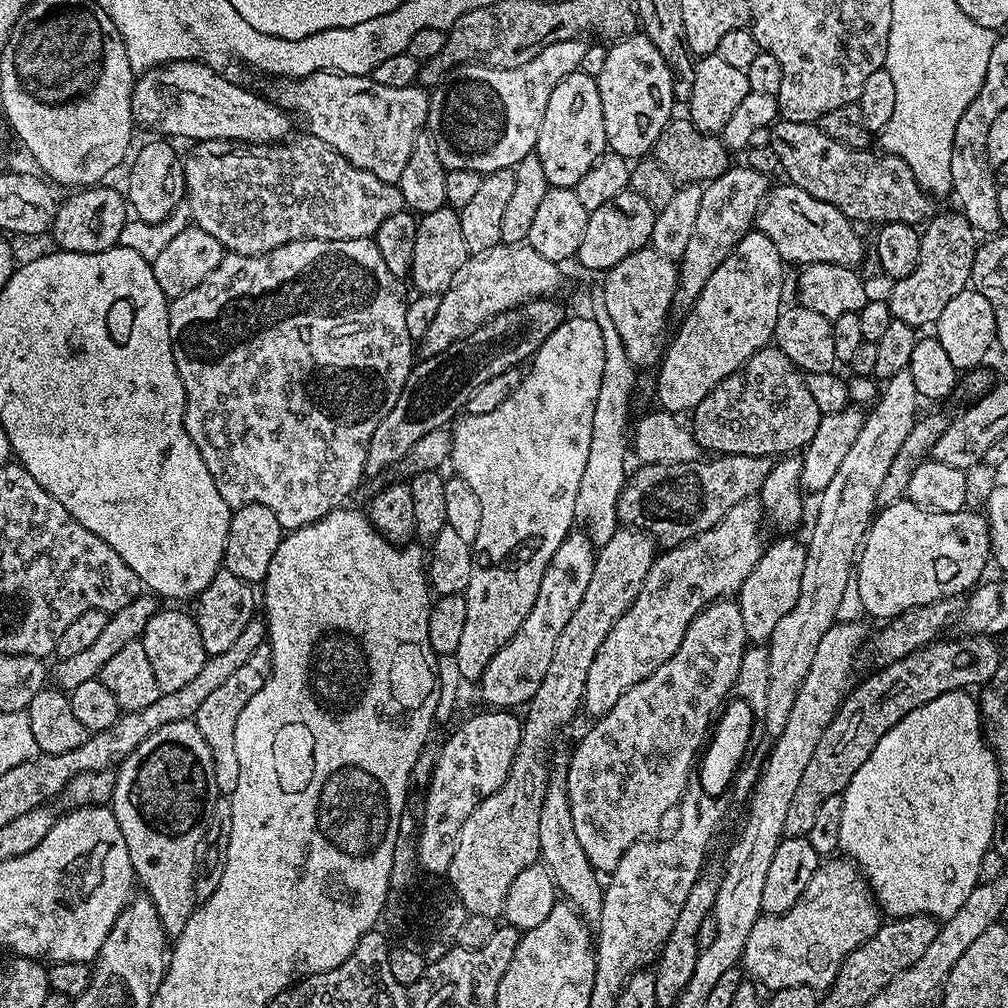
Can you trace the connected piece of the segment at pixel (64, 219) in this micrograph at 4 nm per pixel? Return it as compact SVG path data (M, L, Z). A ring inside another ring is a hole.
M105 186L85 187L73 191L59 201L52 219L50 236L56 239L55 247L65 252L105 252L117 247L123 226L130 219L130 208L123 191L115 192Z

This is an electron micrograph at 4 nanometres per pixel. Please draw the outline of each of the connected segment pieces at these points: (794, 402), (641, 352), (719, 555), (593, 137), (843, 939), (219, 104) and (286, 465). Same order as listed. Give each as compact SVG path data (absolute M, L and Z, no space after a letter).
M777 346L760 348L734 374L714 386L706 398L691 413L690 431L701 449L725 456L767 456L779 458L785 454L799 453L814 438L820 421L820 411L806 390L805 375L792 364L790 358Z
M649 246L622 258L622 262L603 273L606 314L610 314L618 330L618 338L622 338L626 358L630 358L632 364L643 366L657 363L662 348L660 339L664 336L664 323L668 320L668 312L673 311L677 269L677 261L662 258L662 254Z
M759 499L743 500L730 506L730 510L726 510L724 517L714 526L710 526L710 530L690 538L677 548L661 551L657 555L642 582L642 590L638 590L638 596L622 614L622 618L614 622L610 634L606 634L602 646L598 646L594 662L590 662L590 674L586 674L582 705L585 713L588 711L592 718L606 715L622 693L630 690L630 686L642 682L642 678L654 674L654 670L662 666L662 662L666 662L666 658L670 658L674 650L678 650L678 646L682 646L682 638L698 613L721 598L739 593L742 582L750 578L750 570L754 570L754 566L758 566L760 561L760 520L762 524Z
M579 70L566 74L566 78L554 86L550 102L546 102L546 114L542 114L542 126L538 126L538 142L534 149L549 185L573 189L607 148L602 98L596 77Z
M819 875L810 878L810 886L806 886L802 898L798 898L798 902L794 902L794 906L790 906L790 910L777 916L764 914L754 922L754 928L750 930L750 938L746 938L742 968L747 975L749 972L753 976L749 977L761 989L775 990L790 986L806 986L817 990L831 988L833 982L836 981L836 975L842 962L846 962L849 954L859 944L865 944L880 928L882 913L871 891L864 890L864 893L855 900L852 897L850 881L835 880L832 876L826 877L825 880L820 879Z
M173 60L149 67L132 89L132 118L164 138L181 136L187 142L236 140L240 144L279 144L289 139L293 117L265 95L227 80L213 65L198 60Z
M375 239L295 240L261 256L228 252L194 290L169 303L170 342L184 387L184 425L194 446L198 446L198 454L202 454L202 462L206 462L206 470L210 470L210 478L214 478L214 486L218 486L218 494L226 498L233 510L247 504L270 506L281 529L301 528L341 507L360 480L365 479L364 463L370 437L378 430L382 418L394 410L394 402L398 402L398 394L402 394L402 386L406 386L406 378L414 367L414 341L406 334L408 300L400 284L401 281L390 274L386 262L382 262Z

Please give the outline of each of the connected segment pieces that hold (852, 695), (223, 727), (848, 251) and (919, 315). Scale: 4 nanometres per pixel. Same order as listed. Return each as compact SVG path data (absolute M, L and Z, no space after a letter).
M964 634L961 640L948 639L934 640L926 647L910 653L906 658L885 663L873 676L866 677L861 684L859 681L849 691L844 698L844 703L840 705L836 716L830 722L826 734L822 734L822 742L818 742L813 756L810 757L810 763L806 765L806 771L802 773L802 782L798 782L798 790L794 790L794 798L790 802L790 810L784 827L787 835L807 836L810 826L814 826L814 817L818 814L818 809L822 807L822 802L826 802L826 798L843 793L848 787L850 778L858 774L862 762L866 762L874 746L878 746L878 738L882 738L886 730L898 726L898 722L902 722L902 718L906 718L910 710L918 710L918 706L926 706L926 702L934 702L934 698L942 694L972 690L975 689L975 684L983 686L992 681L1002 655L1002 649L996 645L999 643L993 637Z
M265 642L226 678L210 695L198 706L194 717L198 730L202 730L202 738L206 738L206 746L210 746L210 758L214 758L214 782L216 783L217 793L231 794L234 786L238 786L238 750L234 750L234 726L238 714L266 686L266 678L270 678L272 673L272 651L270 646Z
M781 182L780 185L773 187L768 195L764 197L764 202L756 212L755 231L766 234L770 242L774 242L778 254L789 265L803 266L814 262L830 262L831 264L841 264L847 268L856 268L859 260L864 256L864 244L860 241L860 236L856 233L857 225L848 217L841 214L830 202L822 202L806 190L798 186Z
M959 210L944 212L941 216L939 214L933 215L922 228L918 266L910 274L906 274L906 278L895 281L891 285L892 293L887 293L886 299L892 311L892 319L906 322L917 330L923 329L923 324L935 325L942 310L946 310L946 302L950 302L950 298L954 298L969 287L977 247L977 233Z

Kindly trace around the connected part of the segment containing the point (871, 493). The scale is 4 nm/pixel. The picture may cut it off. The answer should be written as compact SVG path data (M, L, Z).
M907 372L894 374L879 389L878 399L871 405L864 417L862 430L858 430L858 438L846 458L842 458L842 466L838 466L838 474L834 474L830 486L819 493L820 505L816 508L816 521L812 524L812 537L806 540L806 566L802 566L802 586L798 594L798 602L782 618L778 618L778 626L774 626L774 634L768 648L770 658L770 682L768 683L768 708L762 713L764 728L772 738L782 734L782 726L786 726L786 718L790 718L790 706L794 706L794 698L810 670L810 662L814 662L814 650L818 650L818 642L822 642L822 634L837 623L840 607L844 604L844 595L850 592L854 580L854 565L858 560L858 549L868 534L868 525L878 508L880 487L898 454L902 450L902 442L912 432L918 419L916 407L922 404L922 397L914 386L914 378Z

